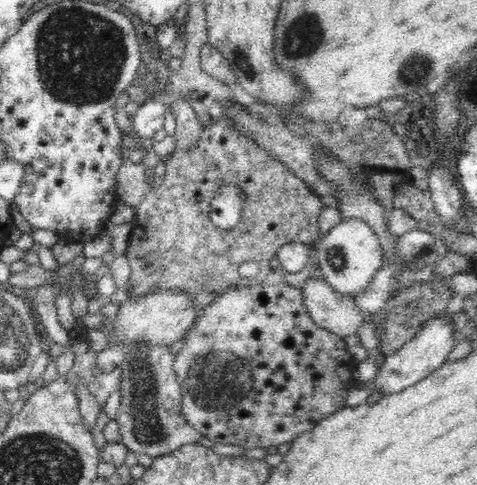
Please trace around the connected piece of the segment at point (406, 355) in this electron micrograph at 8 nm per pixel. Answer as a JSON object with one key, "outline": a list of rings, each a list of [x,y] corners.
{"outline":[[[446,312],[442,316],[436,316],[422,328],[423,330],[402,346],[401,350],[386,357],[382,368],[374,377],[374,392],[377,390],[383,395],[400,393],[404,388],[414,386],[416,382],[436,373],[446,363],[448,354],[455,348],[452,314]]]}

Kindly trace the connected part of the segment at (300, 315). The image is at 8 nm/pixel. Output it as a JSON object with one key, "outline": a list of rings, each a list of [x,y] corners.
{"outline":[[[284,281],[274,285],[262,283],[256,286],[246,286],[242,284],[242,286],[235,286],[233,289],[227,290],[208,306],[199,310],[194,324],[190,327],[190,332],[184,335],[183,339],[184,348],[178,352],[178,356],[174,360],[176,382],[182,392],[182,415],[201,436],[207,436],[208,440],[216,444],[230,444],[230,446],[253,449],[292,442],[300,433],[312,430],[326,415],[334,414],[345,407],[346,398],[356,385],[353,373],[357,370],[357,361],[347,350],[344,337],[319,327],[303,305],[301,289]]]}

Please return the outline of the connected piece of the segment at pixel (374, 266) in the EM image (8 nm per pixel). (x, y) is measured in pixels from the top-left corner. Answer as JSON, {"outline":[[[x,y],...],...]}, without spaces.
{"outline":[[[342,219],[332,229],[313,244],[318,250],[317,267],[323,272],[323,278],[334,290],[356,296],[375,276],[383,265],[382,245],[374,229],[364,219]]]}

